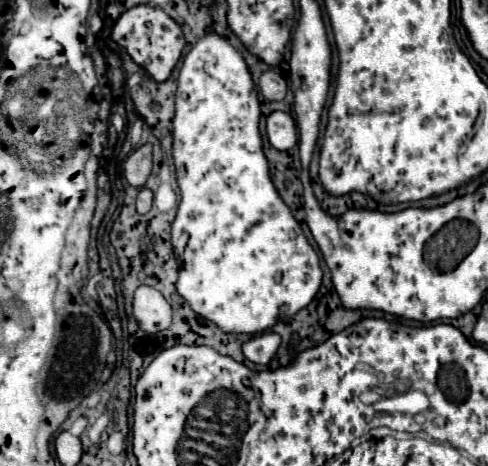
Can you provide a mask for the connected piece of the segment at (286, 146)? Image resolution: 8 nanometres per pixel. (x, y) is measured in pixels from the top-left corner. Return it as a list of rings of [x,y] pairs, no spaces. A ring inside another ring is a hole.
[[[272,112],[268,116],[266,134],[276,150],[290,150],[298,142],[296,124],[286,112]]]

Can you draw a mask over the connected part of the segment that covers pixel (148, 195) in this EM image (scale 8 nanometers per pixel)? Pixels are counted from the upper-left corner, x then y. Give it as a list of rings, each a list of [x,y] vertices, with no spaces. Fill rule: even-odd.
[[[142,188],[138,198],[136,198],[136,210],[138,210],[138,214],[150,212],[150,206],[152,206],[152,192],[148,188]]]

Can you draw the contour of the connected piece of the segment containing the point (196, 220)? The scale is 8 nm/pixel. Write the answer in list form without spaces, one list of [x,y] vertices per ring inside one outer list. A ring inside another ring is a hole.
[[[210,30],[206,36],[202,36],[192,50],[186,54],[180,76],[177,79],[177,90],[175,97],[175,115],[174,115],[174,142],[172,142],[172,158],[176,166],[176,178],[180,186],[180,204],[176,218],[172,222],[172,246],[174,246],[174,256],[178,260],[178,282],[176,290],[178,294],[188,302],[188,306],[202,318],[214,322],[222,332],[226,334],[260,334],[272,328],[280,316],[280,308],[288,304],[288,316],[294,316],[298,310],[306,308],[312,298],[316,296],[318,288],[321,287],[321,278],[323,272],[320,267],[319,257],[314,248],[308,244],[300,224],[292,216],[290,208],[282,202],[270,177],[268,160],[262,150],[262,136],[258,128],[258,92],[254,86],[254,80],[250,76],[250,70],[242,58],[242,54],[220,34]]]

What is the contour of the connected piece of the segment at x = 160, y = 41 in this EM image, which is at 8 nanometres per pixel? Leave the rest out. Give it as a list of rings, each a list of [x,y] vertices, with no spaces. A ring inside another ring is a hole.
[[[134,6],[126,10],[112,28],[112,40],[124,48],[130,58],[146,70],[146,74],[156,82],[166,82],[172,74],[185,46],[185,40],[180,26],[162,10],[152,6]]]

